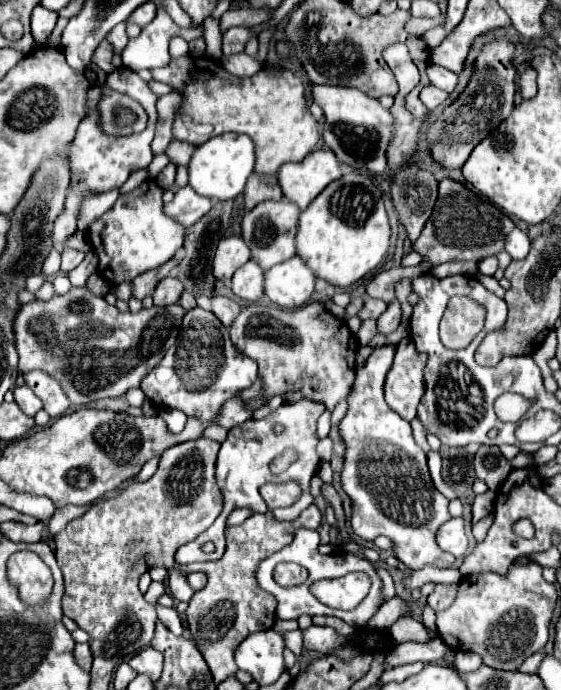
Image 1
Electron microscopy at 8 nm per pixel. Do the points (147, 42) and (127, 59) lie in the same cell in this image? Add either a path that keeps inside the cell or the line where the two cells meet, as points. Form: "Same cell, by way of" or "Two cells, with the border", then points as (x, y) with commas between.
Same cell, by way of (137, 52)

